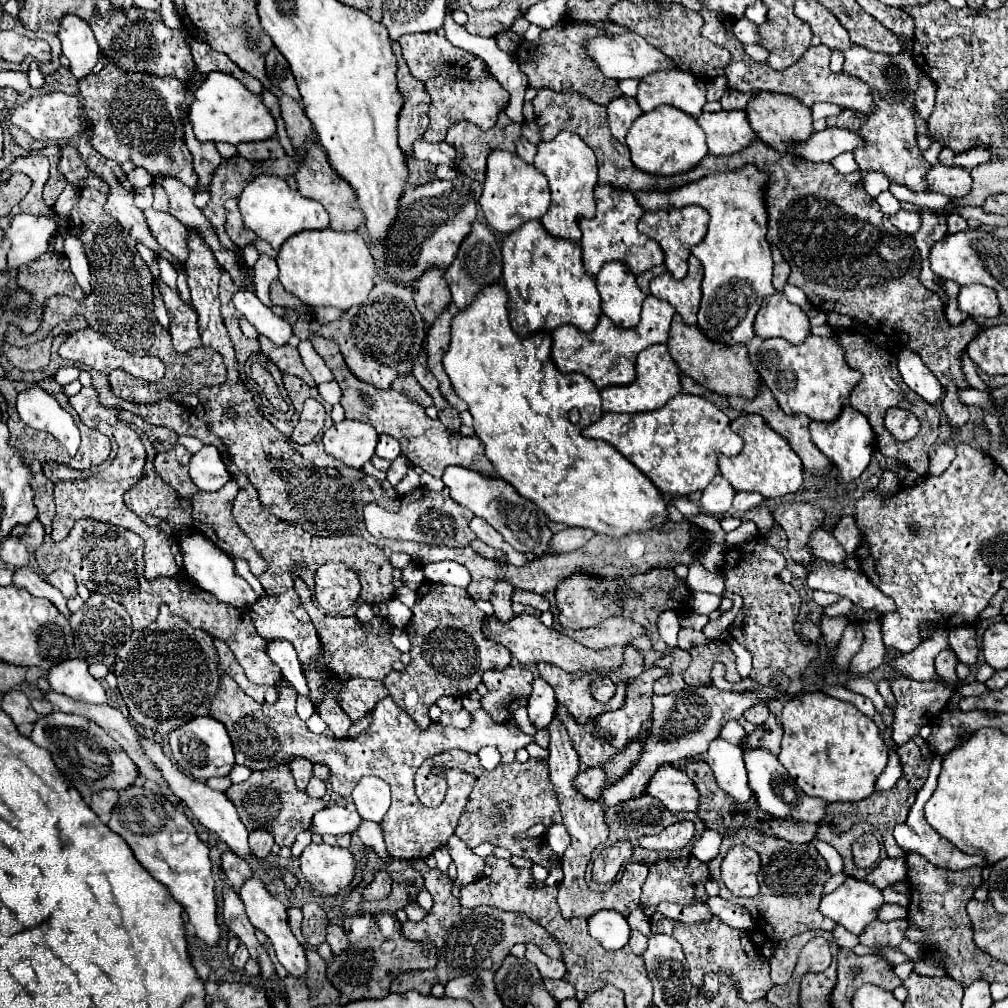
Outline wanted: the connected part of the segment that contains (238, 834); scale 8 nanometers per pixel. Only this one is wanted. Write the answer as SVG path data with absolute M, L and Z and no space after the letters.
M143 738L143 744L141 744L141 748L143 748L143 752L147 754L147 758L159 768L159 772L161 772L161 776L163 776L163 780L167 782L167 786L169 786L169 790L181 800L181 804L185 804L185 808L189 808L191 812L193 812L193 816L209 830L209 832L215 832L237 856L247 856L249 854L249 844L247 844L247 828L243 826L243 822L239 820L239 816L237 816L237 810L235 810L235 806L229 802L229 798L223 794L223 792L219 792L219 790L213 790L213 788L209 788L207 784L203 784L203 782L197 782L197 780L193 780L193 778L189 778L189 776L185 776L165 754L163 754L163 750L161 750L161 746L155 742L155 740L151 740L151 738Z

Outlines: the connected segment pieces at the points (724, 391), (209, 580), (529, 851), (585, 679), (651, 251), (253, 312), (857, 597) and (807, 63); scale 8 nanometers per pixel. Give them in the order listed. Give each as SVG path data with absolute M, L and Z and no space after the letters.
M675 314L675 318L673 318L671 336L669 336L667 346L669 346L673 360L679 364L681 372L685 376L693 378L695 382L699 382L701 386L705 386L707 390L711 390L723 398L733 398L733 396L755 398L759 394L761 378L749 360L747 346L737 344L733 348L719 348L717 344L711 344L711 340L707 340L703 334L699 334L699 330L695 326L683 324L683 320L679 320L679 314Z
M191 528L191 536L187 536L187 540L181 540L181 554L183 554L185 572L189 574L189 578L201 590L211 592L219 602L231 604L235 608L251 608L259 600L259 594L233 572L233 560L215 544L211 544L203 534L199 534L195 528Z
M451 750L451 752L441 752L439 756L433 756L425 760L415 776L415 790L419 800L430 808L439 806L446 795L446 782L434 784L431 768L459 768L465 770L467 774L475 776L477 784L469 796L469 804L465 806L465 812L461 816L461 822L455 830L455 834L469 846L475 848L481 842L489 842L493 846L503 846L507 848L513 856L529 858L533 864L539 864L547 868L549 872L559 868L559 858L547 858L547 840L515 840L519 832L529 830L535 824L543 824L549 828L551 824L561 824L561 812L559 812L559 802L557 794L551 788L549 772L547 772L547 762L529 758L527 762L511 762L511 764L499 764L493 770L485 770L479 762L477 754L469 754L463 750Z
M539 664L537 670L541 678L555 690L557 702L563 704L579 724L587 724L591 718L619 708L619 692L607 704L601 704L591 696L589 686L593 674L589 672L563 672L553 664Z
M595 186L595 202L597 202L597 214L595 218L587 220L581 218L581 248L583 248L583 264L589 276L597 276L601 266L609 260L619 260L629 266L629 270L637 276L653 266L663 264L663 250L655 240L641 234L637 230L637 222L643 216L643 206L635 200L635 196L627 190L615 188L615 186Z
M239 290L233 296L233 304L255 326L259 336L269 338L275 346L283 346L289 342L291 324L285 318L275 316L253 292Z
M821 566L809 572L807 578L809 588L823 590L823 592L835 592L839 596L849 598L855 606L861 606L863 610L877 610L881 614L893 612L895 602L885 596L863 572L849 570L845 566Z
M703 8L703 20L707 22L709 28L713 26L711 22L717 22L717 44L727 48L729 54L733 56L729 66L727 66L727 72L725 72L731 90L739 90L739 92L749 92L749 90L781 92L781 94L789 94L789 96L799 98L807 106L813 106L815 102L833 102L833 104L839 104L843 108L853 108L853 110L859 110L859 112L873 112L875 102L873 102L873 96L871 96L871 88L855 76L847 76L845 72L833 72L829 68L831 50L827 46L823 46L823 44L811 46L793 66L789 66L781 72L775 72L765 62L759 62L759 64L751 62L749 56L743 50L743 44L733 36L731 26L723 26L721 18L715 12Z

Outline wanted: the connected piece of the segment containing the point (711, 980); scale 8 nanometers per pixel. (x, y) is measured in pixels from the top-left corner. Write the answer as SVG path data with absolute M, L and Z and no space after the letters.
M709 972L709 974L705 976L705 984L699 986L699 994L707 996L707 998L713 998L717 992L719 992L719 978L717 978L717 974Z

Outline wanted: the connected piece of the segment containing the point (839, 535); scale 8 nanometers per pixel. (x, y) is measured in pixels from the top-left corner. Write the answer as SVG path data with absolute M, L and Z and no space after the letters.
M843 516L837 522L837 528L833 532L833 536L837 538L837 542L847 550L847 556L853 556L853 552L857 550L857 546L861 544L863 536L861 530L857 528L857 522L853 516Z

